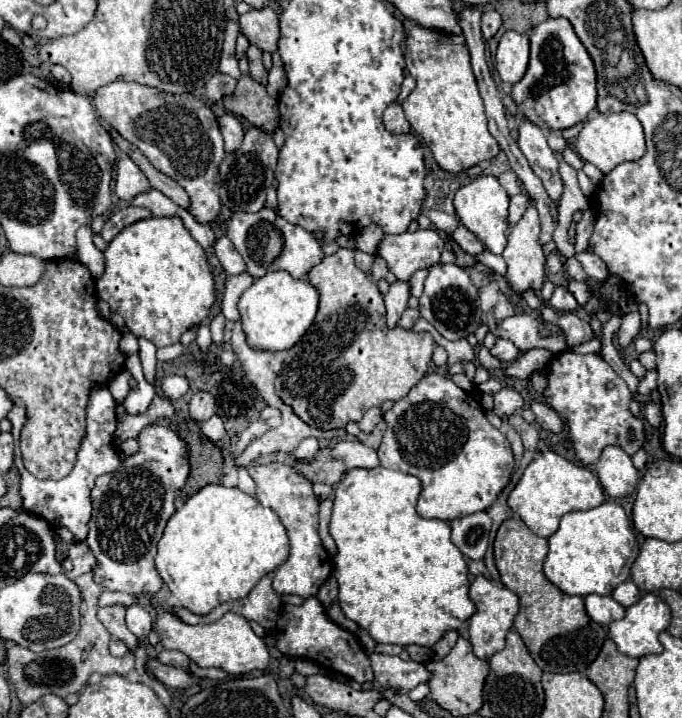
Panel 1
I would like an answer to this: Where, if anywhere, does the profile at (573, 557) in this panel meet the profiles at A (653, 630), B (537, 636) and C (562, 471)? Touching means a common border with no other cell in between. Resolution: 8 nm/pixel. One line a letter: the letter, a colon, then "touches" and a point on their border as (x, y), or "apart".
A: touches (618, 619)
B: touches (566, 592)
C: touches (574, 510)

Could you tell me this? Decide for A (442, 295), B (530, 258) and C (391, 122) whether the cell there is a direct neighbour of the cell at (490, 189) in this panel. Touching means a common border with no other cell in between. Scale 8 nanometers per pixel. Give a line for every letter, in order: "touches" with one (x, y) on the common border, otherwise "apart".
A: apart
B: touches (506, 241)
C: apart

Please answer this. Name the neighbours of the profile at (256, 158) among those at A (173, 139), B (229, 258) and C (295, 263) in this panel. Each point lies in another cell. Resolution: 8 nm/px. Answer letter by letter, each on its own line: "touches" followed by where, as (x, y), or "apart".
A: touches (219, 181)
B: apart
C: touches (247, 210)

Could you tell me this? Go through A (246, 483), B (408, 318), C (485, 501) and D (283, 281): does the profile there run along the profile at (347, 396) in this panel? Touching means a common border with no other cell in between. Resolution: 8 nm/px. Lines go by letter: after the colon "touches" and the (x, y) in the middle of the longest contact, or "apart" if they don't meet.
A: apart
B: touches (404, 328)
C: touches (413, 386)
D: touches (315, 315)

